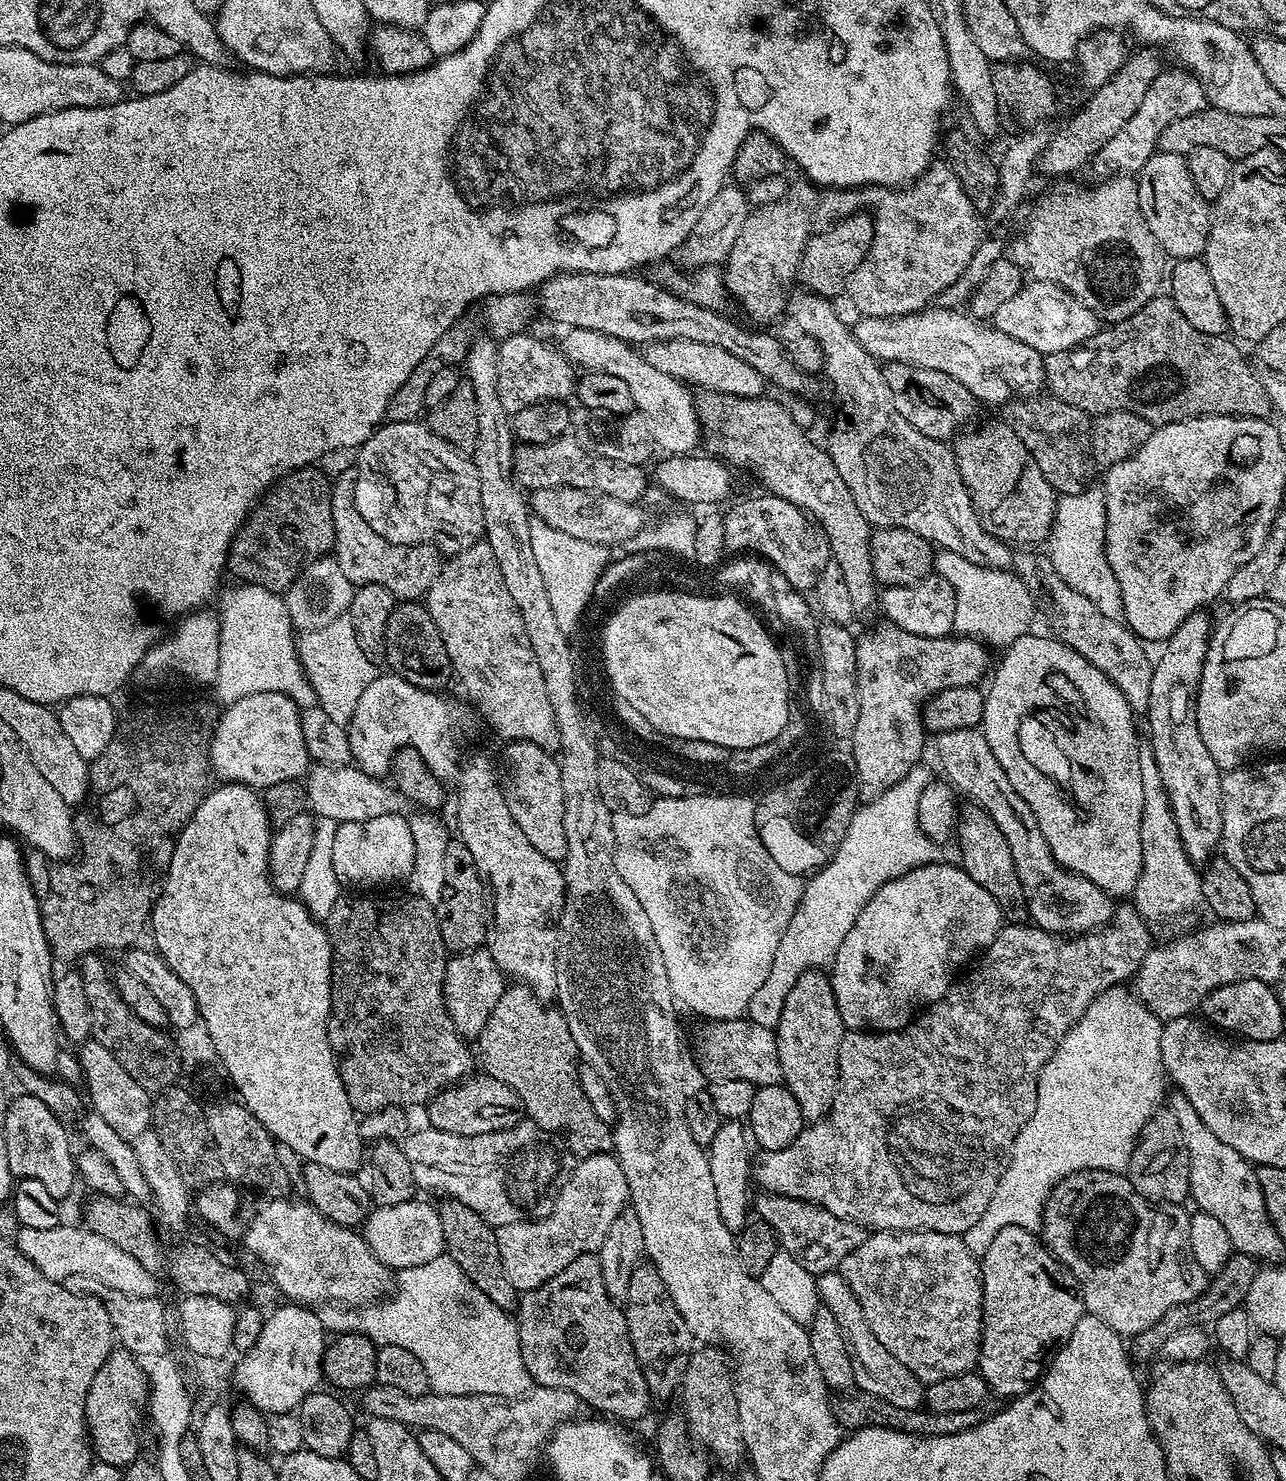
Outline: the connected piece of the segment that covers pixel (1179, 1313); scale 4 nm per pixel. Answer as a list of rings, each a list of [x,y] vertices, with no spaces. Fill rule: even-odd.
[[[1233,1251],[1232,1257],[1226,1262],[1226,1266],[1209,1279],[1198,1298],[1168,1308],[1166,1314],[1162,1314],[1162,1318],[1158,1318],[1158,1322],[1154,1322],[1154,1326],[1146,1326],[1144,1332],[1139,1332],[1136,1336],[1131,1337],[1131,1359],[1139,1362],[1139,1360],[1148,1360],[1151,1356],[1159,1357],[1164,1351],[1166,1341],[1174,1334],[1179,1334],[1181,1330],[1190,1330],[1191,1328],[1211,1329],[1218,1322],[1218,1318],[1243,1305],[1246,1294],[1250,1292],[1250,1282],[1256,1277],[1257,1271],[1257,1261],[1246,1254]]]

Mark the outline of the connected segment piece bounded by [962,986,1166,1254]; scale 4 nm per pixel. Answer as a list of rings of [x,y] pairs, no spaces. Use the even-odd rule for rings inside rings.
[[[1117,986],[1107,988],[1105,992],[1098,994],[1098,998],[1094,998],[1094,1002],[1090,1002],[1086,1014],[1082,1014],[1082,1018],[1078,1018],[1075,1026],[1061,1038],[1060,1045],[1056,1047],[1056,1053],[1044,1064],[1044,1069],[1041,1070],[1038,1078],[1038,1098],[1034,1106],[1034,1114],[1030,1118],[1030,1122],[1026,1122],[1026,1126],[1022,1126],[1022,1130],[1016,1136],[1016,1141],[1012,1143],[1012,1150],[1008,1154],[1004,1173],[994,1190],[994,1198],[990,1198],[990,1206],[986,1206],[986,1214],[982,1214],[979,1222],[974,1226],[970,1226],[970,1230],[966,1230],[962,1234],[966,1246],[971,1252],[982,1254],[990,1246],[990,1242],[994,1242],[994,1234],[1006,1226],[1039,1229],[1044,1215],[1044,1203],[1047,1202],[1049,1194],[1060,1181],[1070,1174],[1081,1172],[1082,1170],[1106,1170],[1107,1172],[1127,1173],[1128,1163],[1136,1145],[1136,1137],[1140,1135],[1142,1126],[1146,1126],[1146,1122],[1150,1122],[1153,1114],[1165,1103],[1166,1091],[1164,1092],[1164,1084],[1166,1085],[1166,1073],[1162,1062],[1162,1030],[1164,1029],[1164,1024],[1140,1000],[1135,991],[1128,989],[1127,992],[1126,989],[1127,987]]]

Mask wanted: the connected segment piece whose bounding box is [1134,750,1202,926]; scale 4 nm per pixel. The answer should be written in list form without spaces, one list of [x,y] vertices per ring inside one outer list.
[[[1151,750],[1141,751],[1138,758],[1138,768],[1142,770],[1142,874],[1138,874],[1134,906],[1140,916],[1148,921],[1149,925],[1164,924],[1167,920],[1176,920],[1196,907],[1201,907],[1200,895],[1201,873],[1197,865],[1186,854],[1182,846],[1182,838],[1178,834],[1178,822],[1174,822],[1174,810],[1170,810],[1170,798],[1166,786],[1162,786],[1162,774],[1158,774],[1158,762],[1154,760]]]

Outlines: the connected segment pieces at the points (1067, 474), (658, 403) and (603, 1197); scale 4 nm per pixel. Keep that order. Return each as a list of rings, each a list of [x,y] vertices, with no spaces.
[[[1013,398],[1003,405],[1002,420],[1003,423],[1010,426],[1010,430],[1014,430],[1014,434],[1018,434],[1022,446],[1026,446],[1026,450],[1030,450],[1030,454],[1034,458],[1034,462],[1038,462],[1038,470],[1042,470],[1046,482],[1050,482],[1050,486],[1060,494],[1081,492],[1084,488],[1089,487],[1093,483],[1092,468],[1094,469],[1092,458],[1093,417],[1078,410],[1078,406],[1070,406],[1070,402],[1062,402],[1055,398],[1049,398],[1049,400],[1020,399],[1024,398]]]
[[[570,328],[563,334],[562,351],[577,369],[615,374],[630,386],[634,409],[650,422],[652,443],[659,451],[661,448],[661,453],[688,454],[695,449],[692,447],[699,442],[700,436],[702,440],[702,425],[696,419],[693,393],[688,393],[691,391],[685,385],[660,370],[654,370],[654,366],[645,362],[643,355],[625,340],[585,328]]]
[[[595,1152],[577,1164],[580,1165],[561,1186],[549,1216],[541,1220],[525,1218],[496,1229],[502,1270],[517,1293],[523,1294],[542,1286],[554,1278],[554,1274],[566,1270],[574,1258],[599,1253],[606,1230],[610,1230],[614,1218],[629,1207],[626,1174],[622,1174],[622,1166],[616,1163],[615,1155]]]

